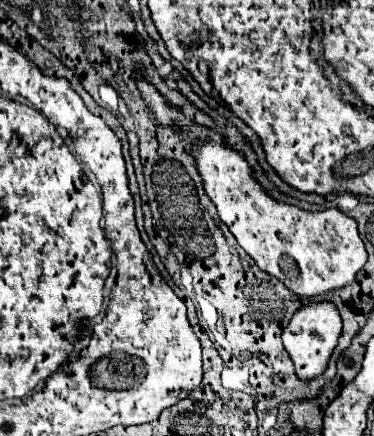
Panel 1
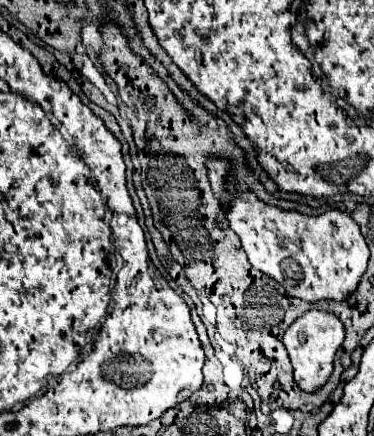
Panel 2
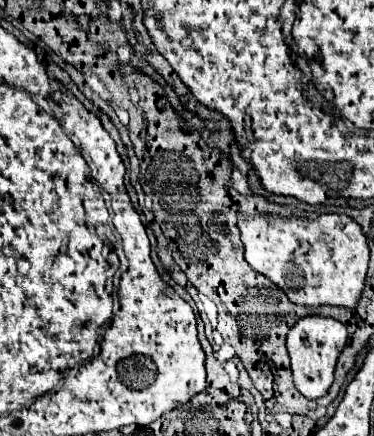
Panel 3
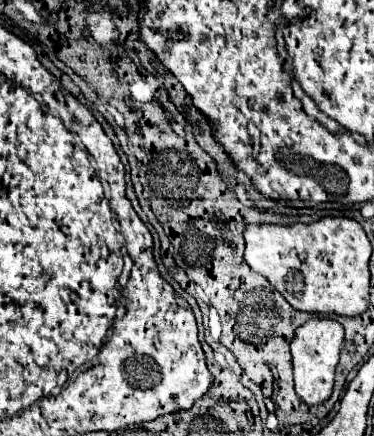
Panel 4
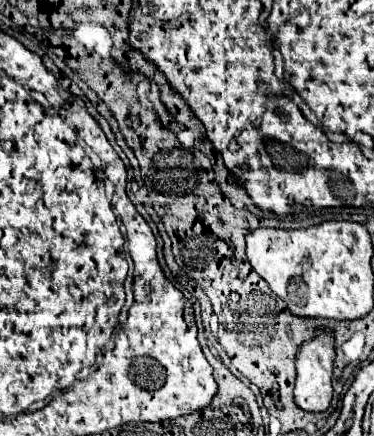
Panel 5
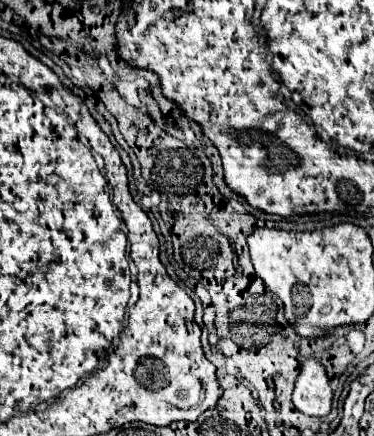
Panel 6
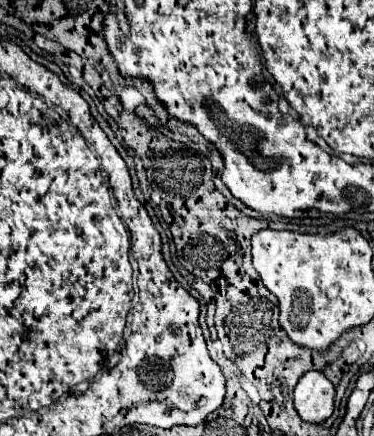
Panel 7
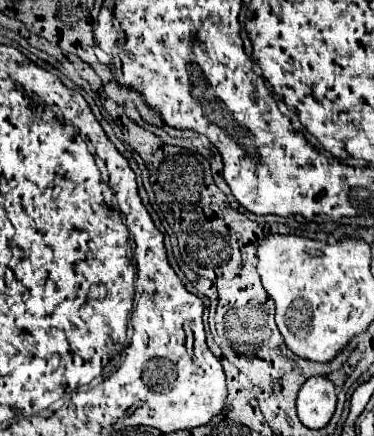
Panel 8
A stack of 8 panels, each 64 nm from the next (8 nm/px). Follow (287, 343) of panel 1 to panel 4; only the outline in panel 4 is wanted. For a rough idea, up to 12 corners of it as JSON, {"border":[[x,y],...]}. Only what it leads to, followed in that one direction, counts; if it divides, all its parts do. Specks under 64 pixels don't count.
{"border":[[314,318],[290,342],[296,394],[330,398],[344,328]]}

